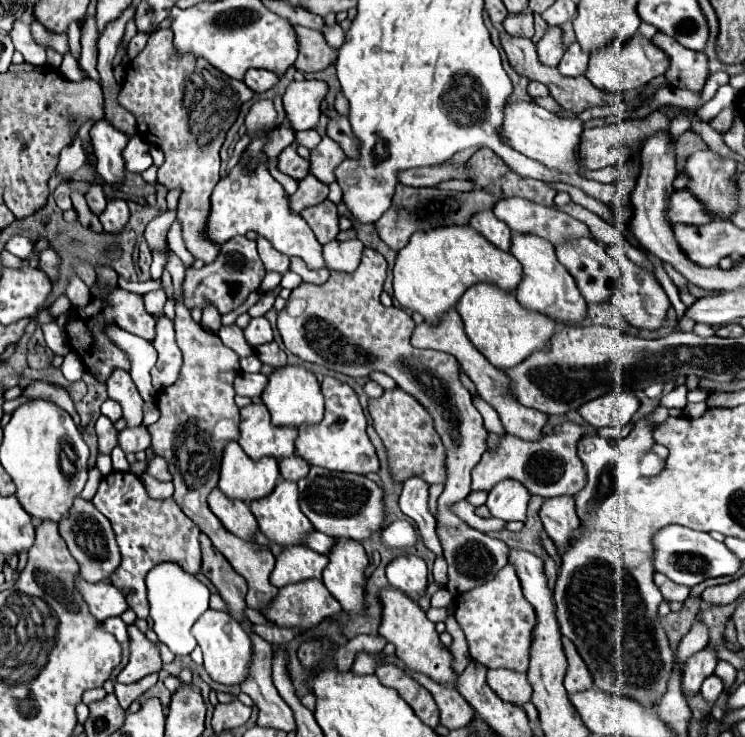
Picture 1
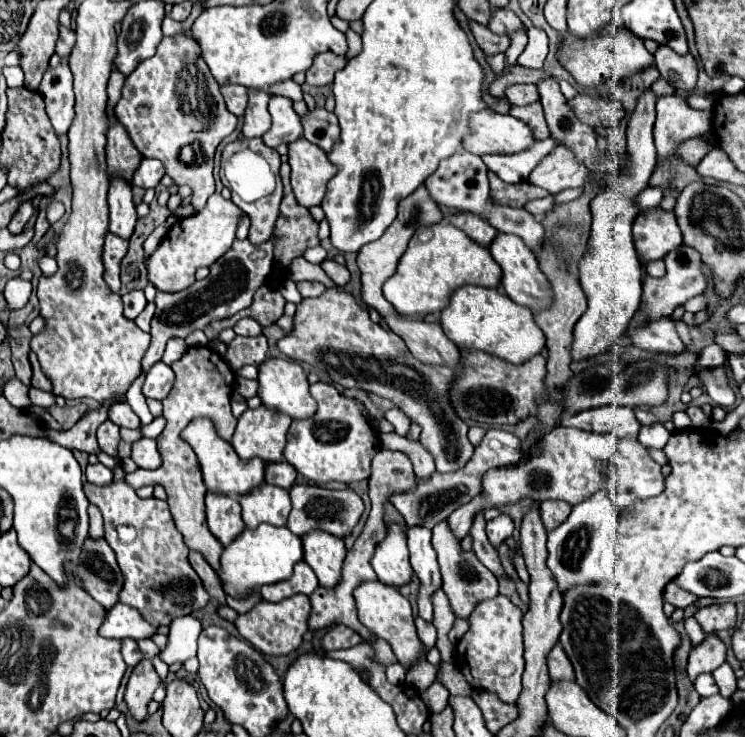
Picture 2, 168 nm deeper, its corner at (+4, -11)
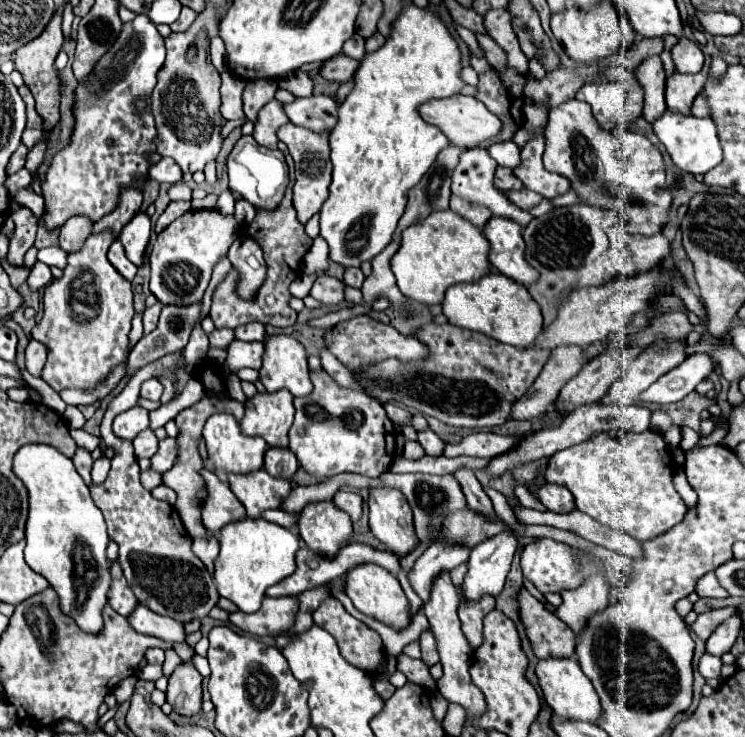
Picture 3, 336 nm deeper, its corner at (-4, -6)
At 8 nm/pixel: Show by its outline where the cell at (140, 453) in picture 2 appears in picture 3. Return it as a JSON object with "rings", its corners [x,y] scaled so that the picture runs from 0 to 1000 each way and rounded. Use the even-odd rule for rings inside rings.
{"rings":[[[235,594],[213,597],[213,608],[211,608],[208,619],[203,621],[203,638],[208,638],[208,640],[227,638],[227,632],[232,632],[232,627],[235,627],[235,616],[238,616]]]}

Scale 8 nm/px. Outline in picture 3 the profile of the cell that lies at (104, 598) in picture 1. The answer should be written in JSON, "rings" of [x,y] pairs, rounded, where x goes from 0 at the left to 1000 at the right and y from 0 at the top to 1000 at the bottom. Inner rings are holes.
{"rings":[[[187,820],[179,828],[179,833],[170,836],[170,844],[181,858],[195,860],[195,863],[208,863],[221,871],[246,871],[248,868],[248,858],[246,858],[243,844],[238,844],[232,839],[213,836],[192,820]]]}

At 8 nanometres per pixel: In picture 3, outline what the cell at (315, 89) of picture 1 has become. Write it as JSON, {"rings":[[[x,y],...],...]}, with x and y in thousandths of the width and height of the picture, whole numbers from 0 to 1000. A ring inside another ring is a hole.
{"rings":[[[364,136],[361,141],[353,144],[348,160],[345,160],[345,168],[342,168],[342,176],[340,176],[340,187],[356,198],[356,201],[364,201],[369,204],[372,201],[372,176],[377,171],[388,168],[388,160],[380,149],[380,141],[374,136]]]}

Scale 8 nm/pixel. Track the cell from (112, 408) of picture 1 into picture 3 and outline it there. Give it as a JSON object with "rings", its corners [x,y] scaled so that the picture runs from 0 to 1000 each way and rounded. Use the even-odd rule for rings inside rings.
{"rings":[[[232,478],[211,491],[195,497],[195,502],[187,502],[165,526],[160,537],[154,537],[141,556],[138,573],[136,573],[136,594],[141,605],[152,608],[154,619],[149,621],[149,638],[138,657],[119,659],[119,668],[125,673],[125,681],[130,689],[136,689],[138,703],[146,716],[146,727],[160,738],[160,765],[168,776],[168,784],[173,790],[173,798],[184,809],[187,820],[200,822],[205,830],[216,836],[227,836],[240,844],[256,844],[262,839],[281,836],[283,825],[291,822],[294,806],[291,795],[286,790],[286,782],[278,776],[275,765],[259,752],[256,746],[256,730],[243,711],[243,703],[232,687],[224,681],[208,678],[200,665],[195,665],[187,654],[187,630],[179,616],[179,600],[160,594],[152,589],[152,567],[160,559],[168,559],[184,548],[184,529],[189,518],[195,518],[203,510],[211,510],[216,505],[232,502],[240,488],[246,486],[246,478]]]}

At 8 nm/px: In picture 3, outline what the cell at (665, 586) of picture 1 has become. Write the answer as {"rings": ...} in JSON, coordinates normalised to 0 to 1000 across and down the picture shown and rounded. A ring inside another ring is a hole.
{"rings":[[[952,776],[936,787],[933,803],[938,806],[938,811],[973,811],[976,809],[973,801],[968,801],[957,776]]]}

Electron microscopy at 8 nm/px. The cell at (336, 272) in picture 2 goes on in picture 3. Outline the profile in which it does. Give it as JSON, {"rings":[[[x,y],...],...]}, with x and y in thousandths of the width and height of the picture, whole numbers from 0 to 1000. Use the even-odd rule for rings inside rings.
{"rings":[[[463,364],[463,374],[460,374],[460,383],[468,385],[468,388],[477,388],[477,391],[485,391],[490,374],[482,364]]]}

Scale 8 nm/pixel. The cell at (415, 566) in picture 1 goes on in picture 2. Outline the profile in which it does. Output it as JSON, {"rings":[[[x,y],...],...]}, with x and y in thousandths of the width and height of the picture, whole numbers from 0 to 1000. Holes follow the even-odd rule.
{"rings":[[[525,710],[519,712],[519,726],[503,742],[503,753],[498,767],[509,783],[509,788],[525,796],[541,796],[554,786],[554,772],[549,764],[549,745],[546,745],[546,715]]]}

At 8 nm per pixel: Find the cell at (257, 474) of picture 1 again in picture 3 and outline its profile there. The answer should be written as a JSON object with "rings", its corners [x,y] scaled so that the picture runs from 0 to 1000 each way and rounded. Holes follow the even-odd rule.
{"rings":[[[302,559],[283,562],[272,581],[272,597],[275,597],[278,619],[286,638],[299,638],[305,643],[337,643],[353,635],[353,619],[356,619],[358,602],[350,594],[329,594],[321,586],[321,575],[310,562],[302,562]]]}

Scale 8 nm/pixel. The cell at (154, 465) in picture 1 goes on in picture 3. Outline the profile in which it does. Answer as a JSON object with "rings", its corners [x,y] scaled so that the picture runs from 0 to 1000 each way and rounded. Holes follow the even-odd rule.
{"rings":[[[211,659],[211,662],[205,662],[205,676],[211,676],[211,678],[221,678],[221,681],[227,681],[227,684],[235,684],[235,676],[238,676],[238,670],[230,665],[230,662],[224,662],[224,659]]]}

